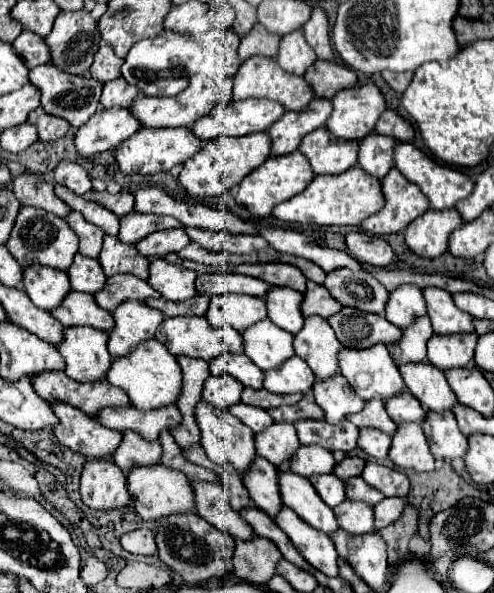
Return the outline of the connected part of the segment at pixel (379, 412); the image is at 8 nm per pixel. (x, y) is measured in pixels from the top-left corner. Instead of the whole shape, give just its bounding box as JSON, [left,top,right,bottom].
[348,399,396,435]

